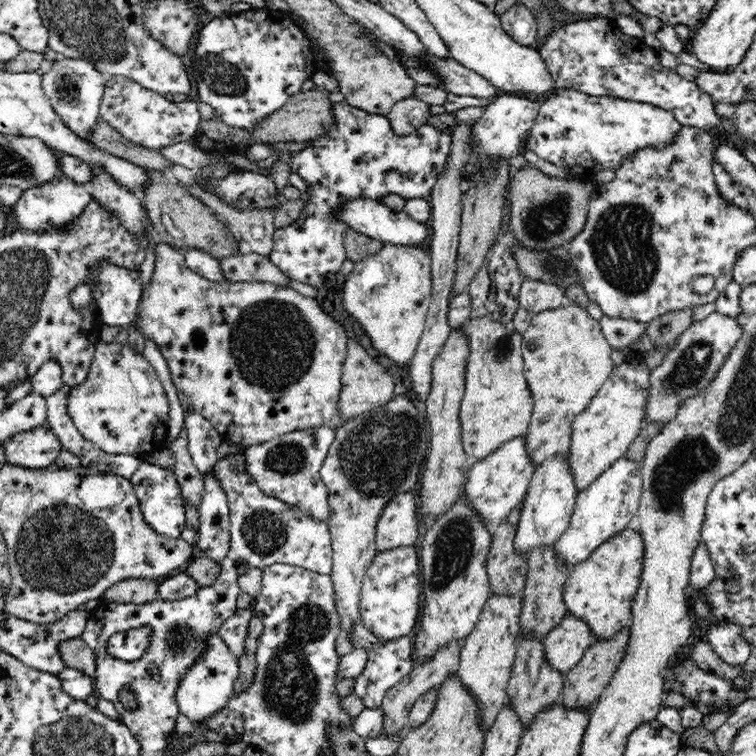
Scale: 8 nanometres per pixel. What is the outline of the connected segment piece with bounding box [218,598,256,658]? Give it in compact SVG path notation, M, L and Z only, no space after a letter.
M256 598L246 609L237 609L219 628L221 639L237 658L246 651L244 640L248 634L250 619L254 616L255 600Z

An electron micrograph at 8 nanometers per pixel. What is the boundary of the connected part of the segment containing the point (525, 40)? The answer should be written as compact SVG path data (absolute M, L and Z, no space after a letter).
M519 3L512 5L500 16L501 25L518 44L535 46L537 22L532 11Z

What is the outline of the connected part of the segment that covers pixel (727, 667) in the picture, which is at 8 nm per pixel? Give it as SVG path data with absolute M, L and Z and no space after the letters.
M699 641L694 646L690 658L706 672L714 673L726 680L734 680L743 674L743 666L725 663L708 642Z

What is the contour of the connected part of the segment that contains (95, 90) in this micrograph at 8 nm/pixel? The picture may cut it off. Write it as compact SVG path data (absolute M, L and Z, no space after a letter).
M59 57L59 60L46 65L44 73L40 74L43 80L42 88L52 109L64 121L68 128L72 129L83 140L90 139L94 132L96 120L101 118L99 106L103 100L104 88L108 76L96 69L96 65L86 60Z

